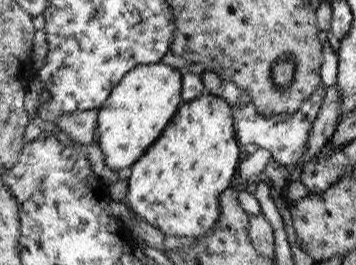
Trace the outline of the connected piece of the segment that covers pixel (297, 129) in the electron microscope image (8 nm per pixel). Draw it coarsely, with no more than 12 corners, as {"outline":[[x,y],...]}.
{"outline":[[321,85],[297,113],[264,116],[234,105],[238,139],[292,172],[325,101]]}

